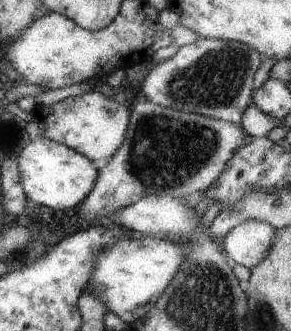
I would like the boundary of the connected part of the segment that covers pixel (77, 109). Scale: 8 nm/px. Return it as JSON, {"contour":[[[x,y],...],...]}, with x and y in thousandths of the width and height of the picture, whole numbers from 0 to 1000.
{"contour":[[[333,266],[289,284],[241,290],[172,320],[124,314],[113,347],[134,366],[144,417],[268,456],[302,474],[333,511],[357,508],[416,444],[447,369],[443,329],[392,299],[364,296]]]}

